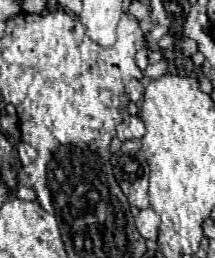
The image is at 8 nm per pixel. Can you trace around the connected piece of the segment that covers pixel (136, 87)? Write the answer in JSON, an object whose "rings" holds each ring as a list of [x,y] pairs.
{"rings":[[[130,80],[130,82],[128,82],[126,94],[128,94],[128,98],[130,98],[132,102],[138,102],[138,100],[142,98],[142,92],[144,92],[142,82],[138,82],[138,80]]]}

